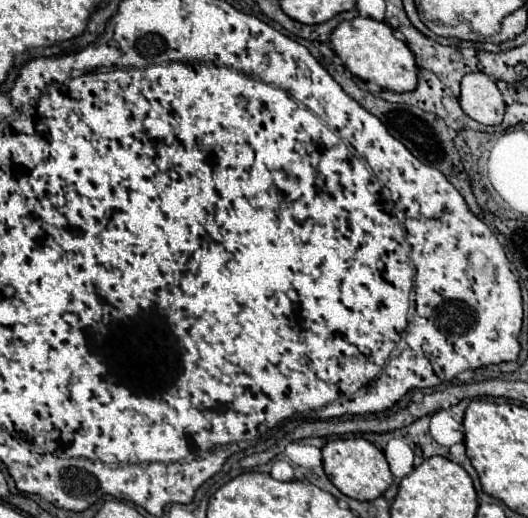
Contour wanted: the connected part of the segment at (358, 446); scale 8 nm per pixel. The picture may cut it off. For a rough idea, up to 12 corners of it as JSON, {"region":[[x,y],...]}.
{"region":[[362,439],[322,447],[328,479],[374,501],[394,481],[380,447]]}

